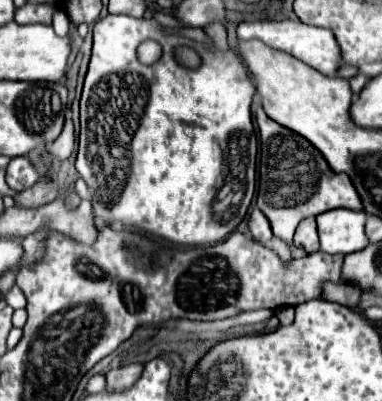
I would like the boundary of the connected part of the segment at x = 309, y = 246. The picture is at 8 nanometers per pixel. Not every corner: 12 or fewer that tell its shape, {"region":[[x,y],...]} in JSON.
{"region":[[304,219],[294,235],[294,245],[306,253],[320,249],[316,221]]}

